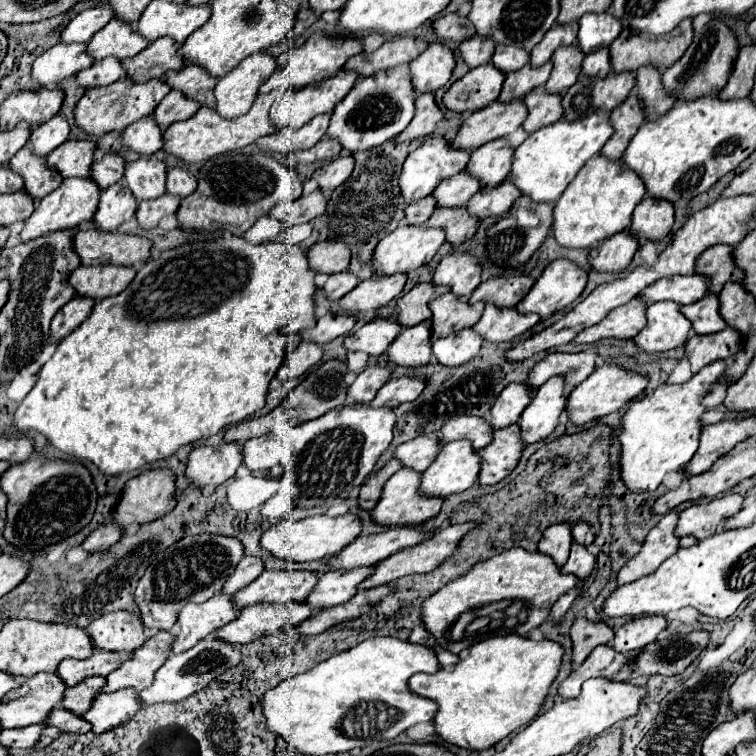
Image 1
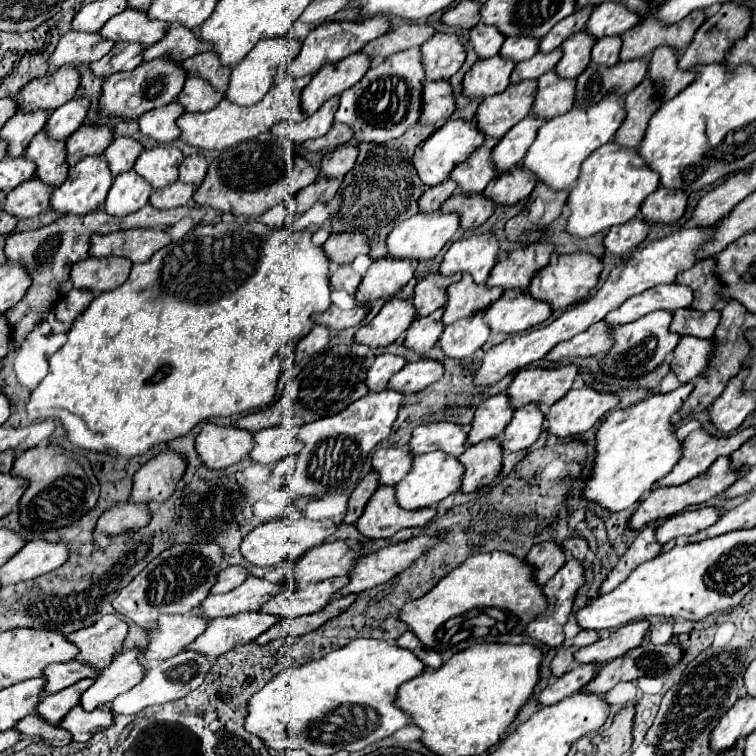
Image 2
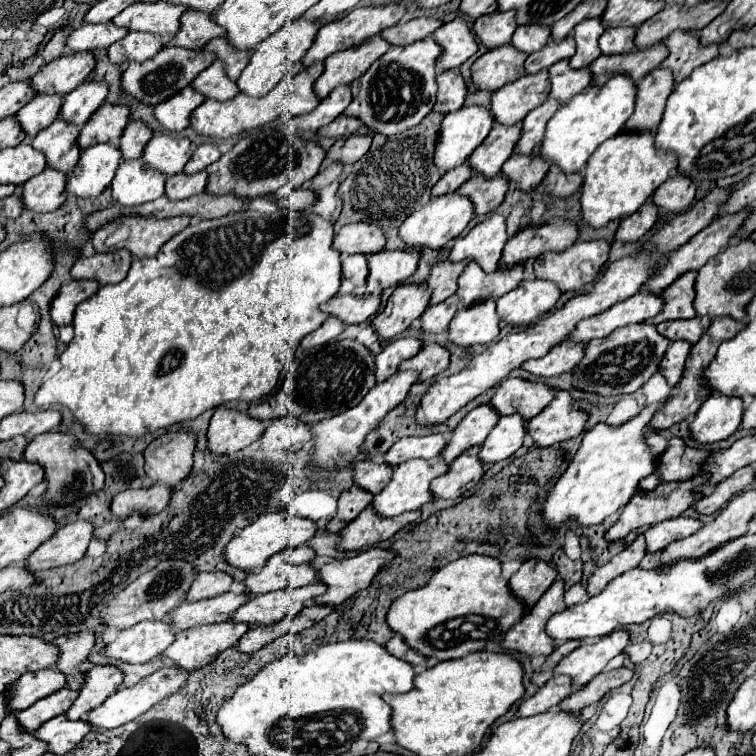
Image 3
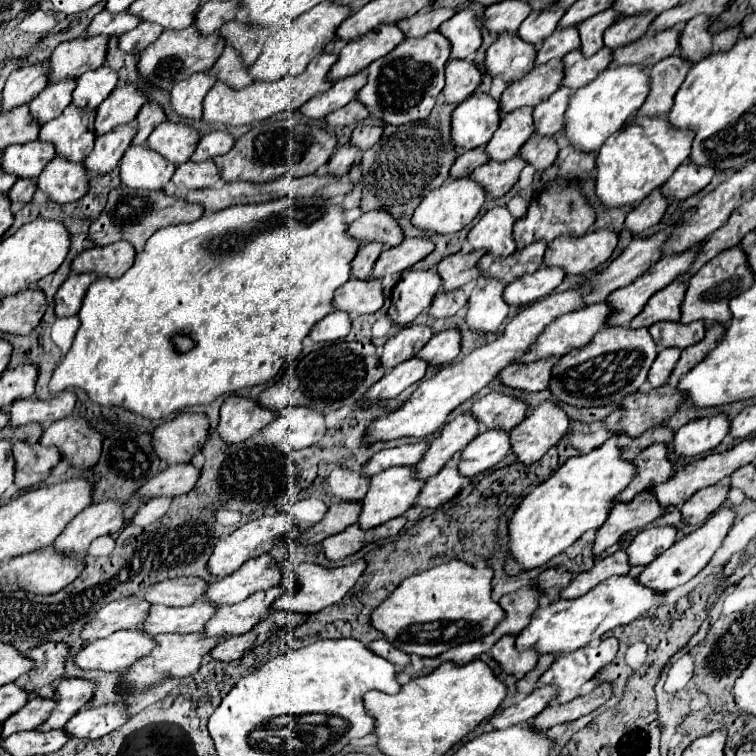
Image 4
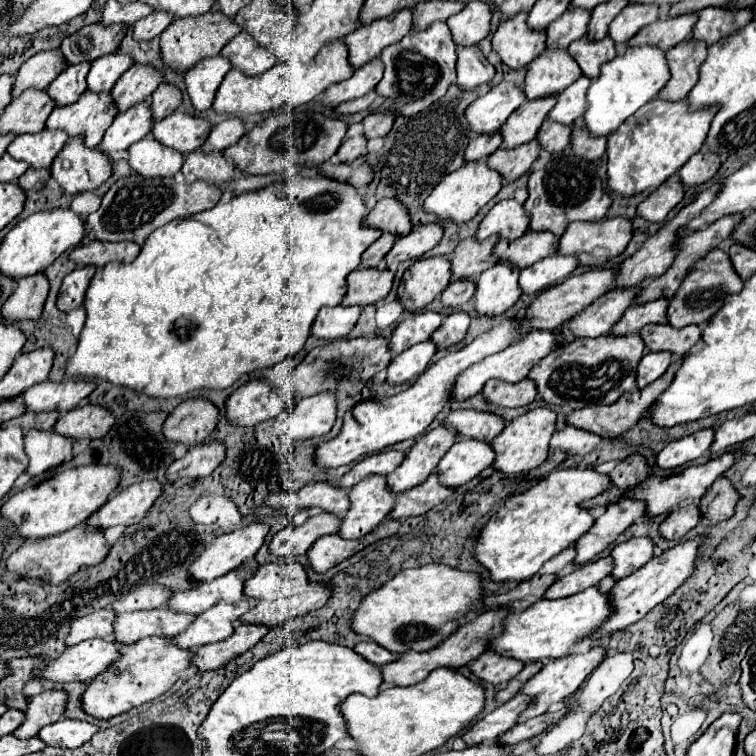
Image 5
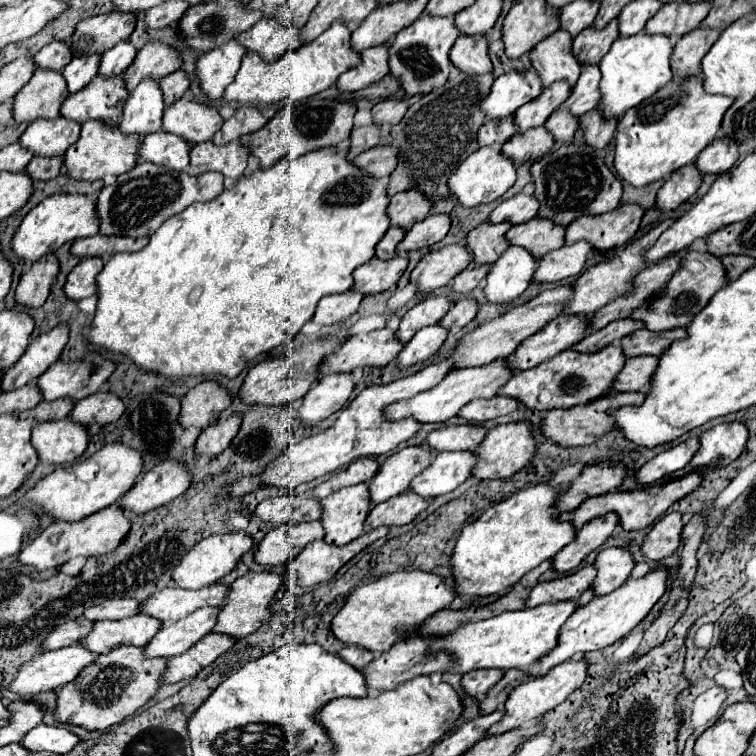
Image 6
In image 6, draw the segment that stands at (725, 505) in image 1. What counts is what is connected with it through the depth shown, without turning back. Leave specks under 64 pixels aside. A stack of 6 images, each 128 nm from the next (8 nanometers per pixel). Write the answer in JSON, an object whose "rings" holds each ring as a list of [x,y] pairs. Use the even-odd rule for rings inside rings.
{"rings":[[[606,548],[596,556],[594,562],[596,578],[592,580],[592,590],[596,596],[610,594],[622,586],[634,568],[632,554],[626,548]]]}

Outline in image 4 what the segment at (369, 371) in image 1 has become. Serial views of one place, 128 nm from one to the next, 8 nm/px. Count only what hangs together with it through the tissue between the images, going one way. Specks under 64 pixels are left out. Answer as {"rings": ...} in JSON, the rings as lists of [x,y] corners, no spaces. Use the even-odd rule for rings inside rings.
{"rings":[[[410,324],[402,328],[384,344],[384,352],[382,352],[384,368],[392,370],[408,356],[416,356],[430,338],[432,338],[432,328],[428,324]]]}

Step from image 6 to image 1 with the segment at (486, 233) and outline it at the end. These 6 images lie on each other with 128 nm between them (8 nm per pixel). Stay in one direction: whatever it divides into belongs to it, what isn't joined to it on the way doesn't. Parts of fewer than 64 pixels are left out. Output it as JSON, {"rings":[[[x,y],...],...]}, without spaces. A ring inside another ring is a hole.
{"rings":[[[432,282],[416,284],[406,296],[402,296],[402,298],[398,300],[398,322],[400,322],[400,326],[402,326],[402,328],[410,328],[410,326],[414,326],[414,324],[420,324],[420,322],[428,320],[428,318],[432,316],[428,304],[430,304],[436,296],[442,296],[446,290],[448,290],[446,286],[434,286]]]}

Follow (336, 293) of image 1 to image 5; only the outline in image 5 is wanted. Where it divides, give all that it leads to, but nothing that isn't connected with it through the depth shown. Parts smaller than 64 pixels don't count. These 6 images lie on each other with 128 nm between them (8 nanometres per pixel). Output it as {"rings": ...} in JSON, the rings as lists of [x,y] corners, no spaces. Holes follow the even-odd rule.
{"rings":[[[384,232],[364,254],[362,254],[362,266],[370,268],[370,266],[378,266],[382,262],[382,258],[392,250],[396,236]]]}

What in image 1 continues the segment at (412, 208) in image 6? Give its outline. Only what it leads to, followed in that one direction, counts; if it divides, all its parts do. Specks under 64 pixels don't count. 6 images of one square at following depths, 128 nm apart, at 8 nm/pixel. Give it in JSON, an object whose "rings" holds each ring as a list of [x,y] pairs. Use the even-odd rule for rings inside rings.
{"rings":[[[322,240],[308,250],[308,262],[312,264],[312,268],[316,268],[316,272],[322,274],[336,274],[346,270],[350,264],[350,256],[352,252],[344,242]]]}

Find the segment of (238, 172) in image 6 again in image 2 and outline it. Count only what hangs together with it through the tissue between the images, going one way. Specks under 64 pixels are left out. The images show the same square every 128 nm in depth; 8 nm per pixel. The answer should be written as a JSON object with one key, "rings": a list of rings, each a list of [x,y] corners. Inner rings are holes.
{"rings":[[[178,180],[178,182],[170,184],[170,186],[154,190],[154,194],[150,196],[150,204],[160,208],[160,210],[178,208],[178,206],[188,204],[188,200],[192,200],[194,192],[196,192],[194,184],[184,184],[184,182]]]}

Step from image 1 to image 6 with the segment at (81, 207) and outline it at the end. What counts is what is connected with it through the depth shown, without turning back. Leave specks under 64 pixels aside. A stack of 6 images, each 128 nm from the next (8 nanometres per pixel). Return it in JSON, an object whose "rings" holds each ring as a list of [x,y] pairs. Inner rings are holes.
{"rings":[[[142,80],[130,94],[124,104],[124,114],[120,130],[126,134],[152,134],[162,126],[164,112],[164,94],[158,80]]]}

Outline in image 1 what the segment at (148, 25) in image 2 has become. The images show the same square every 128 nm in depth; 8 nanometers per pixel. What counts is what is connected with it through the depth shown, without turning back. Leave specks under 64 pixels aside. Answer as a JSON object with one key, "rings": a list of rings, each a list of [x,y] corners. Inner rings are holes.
{"rings":[[[112,18],[98,34],[94,34],[88,44],[88,52],[96,60],[104,56],[116,56],[124,60],[142,52],[148,44],[148,38],[144,38],[132,24]]]}

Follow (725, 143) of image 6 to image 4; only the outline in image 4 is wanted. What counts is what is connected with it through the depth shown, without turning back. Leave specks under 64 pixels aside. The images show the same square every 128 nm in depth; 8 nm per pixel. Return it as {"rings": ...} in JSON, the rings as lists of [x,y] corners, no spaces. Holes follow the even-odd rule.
{"rings":[[[684,162],[672,176],[670,180],[662,186],[662,192],[670,200],[686,200],[700,192],[704,186],[710,184],[714,176],[712,166],[696,166],[690,162]]]}

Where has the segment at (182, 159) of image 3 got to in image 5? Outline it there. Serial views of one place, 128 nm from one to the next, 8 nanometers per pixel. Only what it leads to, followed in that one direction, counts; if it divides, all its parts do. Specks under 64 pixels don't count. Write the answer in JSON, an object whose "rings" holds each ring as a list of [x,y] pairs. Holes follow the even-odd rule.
{"rings":[[[174,112],[168,118],[154,124],[154,138],[170,148],[180,150],[182,154],[198,150],[208,138],[212,124],[206,118],[192,116],[186,112]]]}

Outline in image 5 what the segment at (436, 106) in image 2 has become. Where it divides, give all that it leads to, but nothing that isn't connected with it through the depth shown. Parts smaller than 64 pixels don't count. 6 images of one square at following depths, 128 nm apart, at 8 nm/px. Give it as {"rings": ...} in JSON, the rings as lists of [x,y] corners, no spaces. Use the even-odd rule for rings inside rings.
{"rings":[[[458,46],[458,84],[464,90],[472,90],[488,84],[494,78],[494,66],[484,58],[478,46]]]}

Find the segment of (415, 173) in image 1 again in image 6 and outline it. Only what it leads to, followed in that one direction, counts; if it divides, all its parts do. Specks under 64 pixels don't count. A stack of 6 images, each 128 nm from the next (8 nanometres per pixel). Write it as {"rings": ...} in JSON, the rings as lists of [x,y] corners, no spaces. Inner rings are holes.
{"rings":[[[510,70],[496,78],[490,96],[482,102],[486,120],[506,118],[542,92],[542,80],[536,70]]]}

